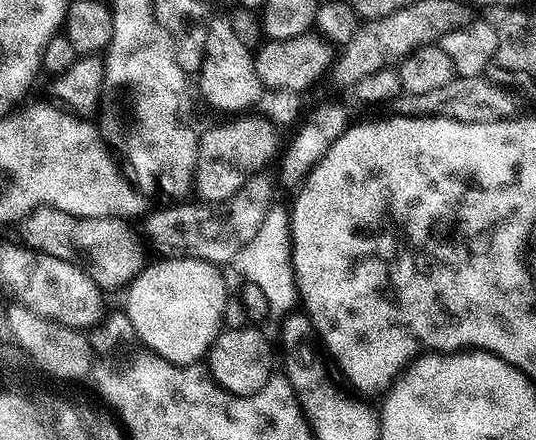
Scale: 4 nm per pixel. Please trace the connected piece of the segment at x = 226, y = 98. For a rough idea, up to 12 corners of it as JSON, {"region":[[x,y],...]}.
{"region":[[228,17],[208,20],[199,78],[217,111],[253,109],[254,52]]}

